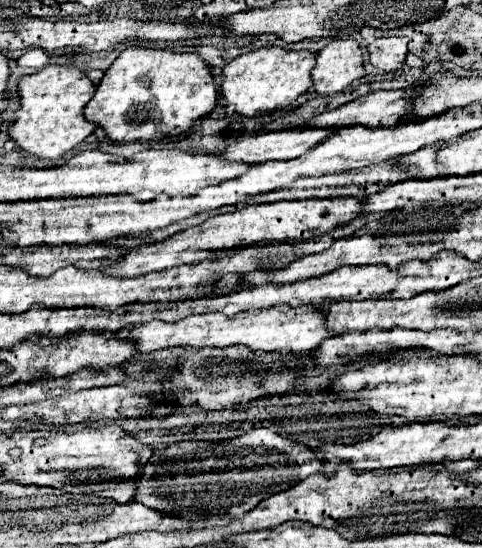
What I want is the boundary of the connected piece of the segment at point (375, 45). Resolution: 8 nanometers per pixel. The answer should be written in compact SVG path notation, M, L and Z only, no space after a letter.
M376 38L368 46L370 62L386 72L402 70L404 60L408 54L408 40L406 38Z

